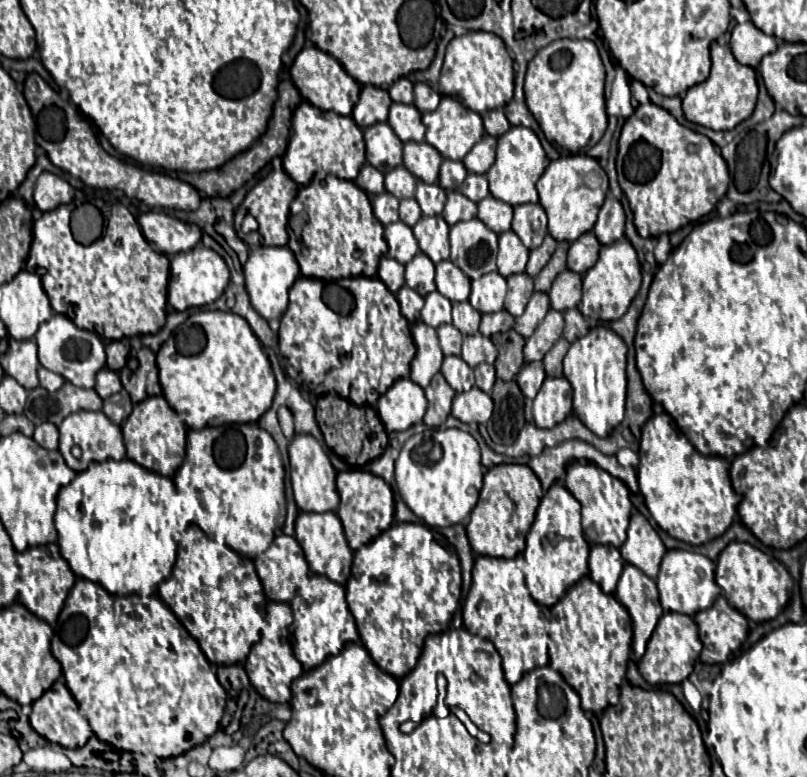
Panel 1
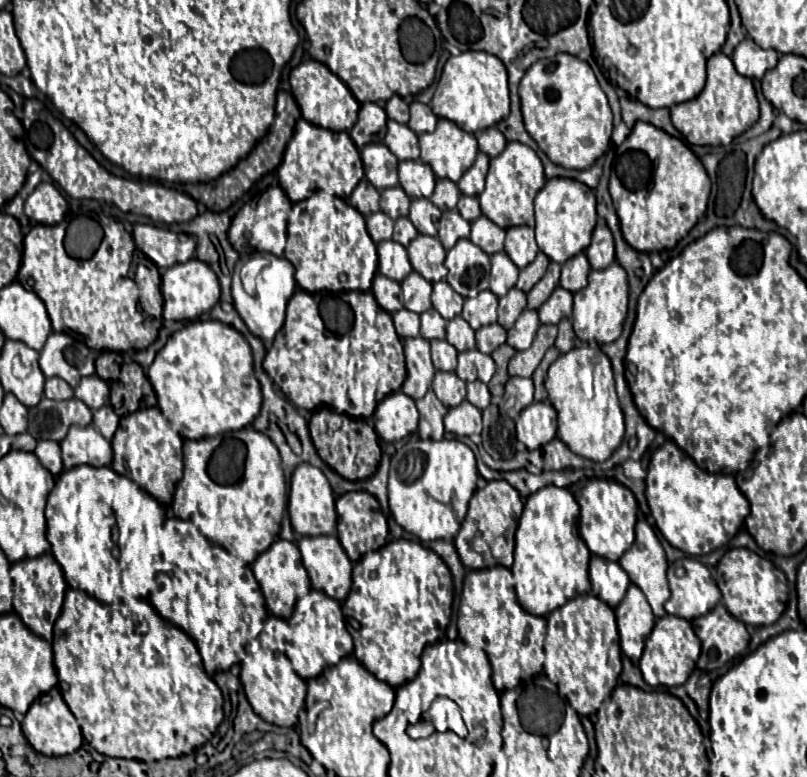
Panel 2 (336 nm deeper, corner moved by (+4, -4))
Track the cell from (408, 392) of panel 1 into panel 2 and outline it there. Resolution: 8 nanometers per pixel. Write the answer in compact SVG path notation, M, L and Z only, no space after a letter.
M400 390L386 396L374 412L374 428L376 434L386 442L396 442L416 432L418 410L414 400Z

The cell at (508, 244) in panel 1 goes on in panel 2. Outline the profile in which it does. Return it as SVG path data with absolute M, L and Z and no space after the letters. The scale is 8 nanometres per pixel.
M506 252L492 254L492 276L490 276L490 290L496 296L504 296L518 280L518 266L508 258Z

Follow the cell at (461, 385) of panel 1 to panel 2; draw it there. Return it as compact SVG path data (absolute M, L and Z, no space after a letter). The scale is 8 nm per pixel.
M436 372L432 390L436 392L438 400L448 408L458 406L466 398L466 382L460 380L456 372Z

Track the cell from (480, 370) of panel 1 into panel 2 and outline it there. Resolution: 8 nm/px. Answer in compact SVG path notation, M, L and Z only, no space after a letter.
M474 380L474 382L468 382L468 396L466 396L468 402L476 404L476 408L484 410L488 404L490 404L490 392L488 392L488 386L480 380Z

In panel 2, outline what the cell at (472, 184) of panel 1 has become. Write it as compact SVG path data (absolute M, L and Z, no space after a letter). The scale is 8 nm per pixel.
M462 194L460 200L458 200L458 212L460 212L460 214L464 216L464 220L468 220L468 222L476 220L476 218L482 214L476 196L464 196L464 194Z

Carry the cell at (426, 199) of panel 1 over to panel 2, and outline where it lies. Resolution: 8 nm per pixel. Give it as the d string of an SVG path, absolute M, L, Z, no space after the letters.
M414 198L410 204L410 214L408 218L416 226L420 234L436 236L438 232L438 220L440 220L440 210L428 200L428 198Z

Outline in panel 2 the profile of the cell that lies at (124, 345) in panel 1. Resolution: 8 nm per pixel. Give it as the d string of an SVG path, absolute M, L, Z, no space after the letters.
M100 352L96 360L96 376L100 376L106 382L114 382L120 376L122 356L118 352Z

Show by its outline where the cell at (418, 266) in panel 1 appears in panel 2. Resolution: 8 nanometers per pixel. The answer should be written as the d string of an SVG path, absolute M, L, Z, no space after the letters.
M410 272L402 280L402 304L404 304L404 308L408 308L416 314L426 312L432 306L430 292L432 292L432 284L428 280L424 280L418 272Z

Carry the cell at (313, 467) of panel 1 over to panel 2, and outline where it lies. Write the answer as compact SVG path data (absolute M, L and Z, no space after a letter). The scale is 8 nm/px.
M302 462L296 466L290 478L290 498L288 498L288 514L292 520L292 528L300 536L320 536L320 534L336 534L336 510L334 510L334 492L326 480L326 476L312 464Z

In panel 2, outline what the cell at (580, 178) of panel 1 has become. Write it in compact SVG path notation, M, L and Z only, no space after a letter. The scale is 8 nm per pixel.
M550 178L534 198L535 238L540 250L554 262L564 264L568 258L588 248L592 230L596 226L596 198L594 192L572 178Z

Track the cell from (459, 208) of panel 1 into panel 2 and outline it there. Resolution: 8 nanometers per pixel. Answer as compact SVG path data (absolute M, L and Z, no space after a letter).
M446 210L442 212L440 226L438 226L438 238L446 250L450 250L460 238L470 236L470 222L460 216L458 210Z

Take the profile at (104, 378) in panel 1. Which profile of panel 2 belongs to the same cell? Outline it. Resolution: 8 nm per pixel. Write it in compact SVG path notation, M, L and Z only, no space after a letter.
M94 374L94 376L88 376L88 378L80 380L80 384L74 388L74 396L78 400L82 400L86 406L90 406L90 410L96 410L96 408L100 408L108 402L110 388L104 380L100 380Z

